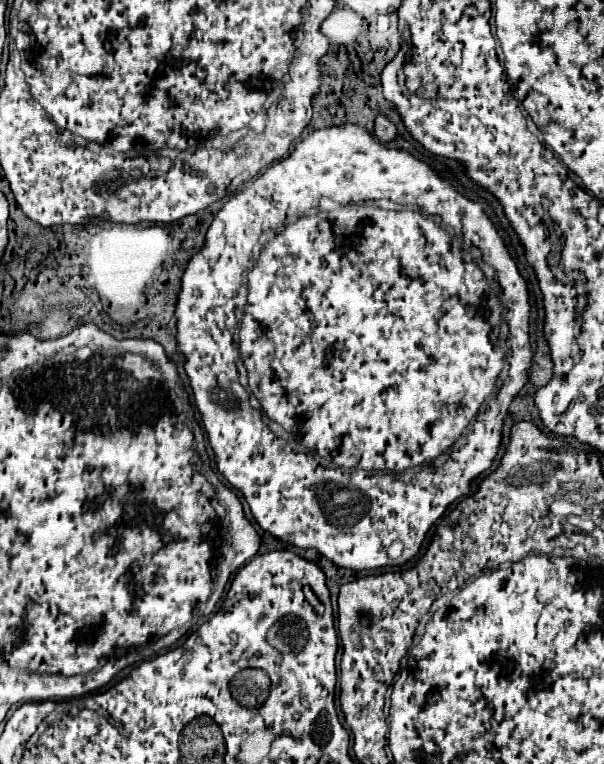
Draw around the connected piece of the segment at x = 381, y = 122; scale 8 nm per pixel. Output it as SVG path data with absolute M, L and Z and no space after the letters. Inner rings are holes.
M378 115L374 135L380 139L380 143L390 143L396 137L396 125L386 115Z

